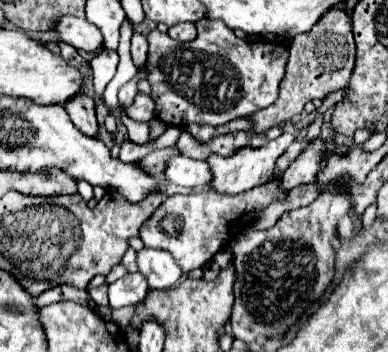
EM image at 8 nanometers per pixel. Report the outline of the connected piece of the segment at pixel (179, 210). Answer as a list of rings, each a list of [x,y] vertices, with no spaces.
[[[269,180],[269,184],[257,186],[253,190],[247,190],[237,196],[225,196],[217,194],[215,190],[207,192],[195,192],[189,196],[169,196],[155,212],[153,216],[141,226],[139,236],[147,248],[159,248],[169,250],[181,270],[187,274],[193,268],[203,268],[211,258],[227,244],[227,240],[233,234],[235,226],[241,226],[243,222],[249,224],[251,220],[257,220],[259,214],[275,200],[281,200],[285,192],[279,186],[279,180]]]

